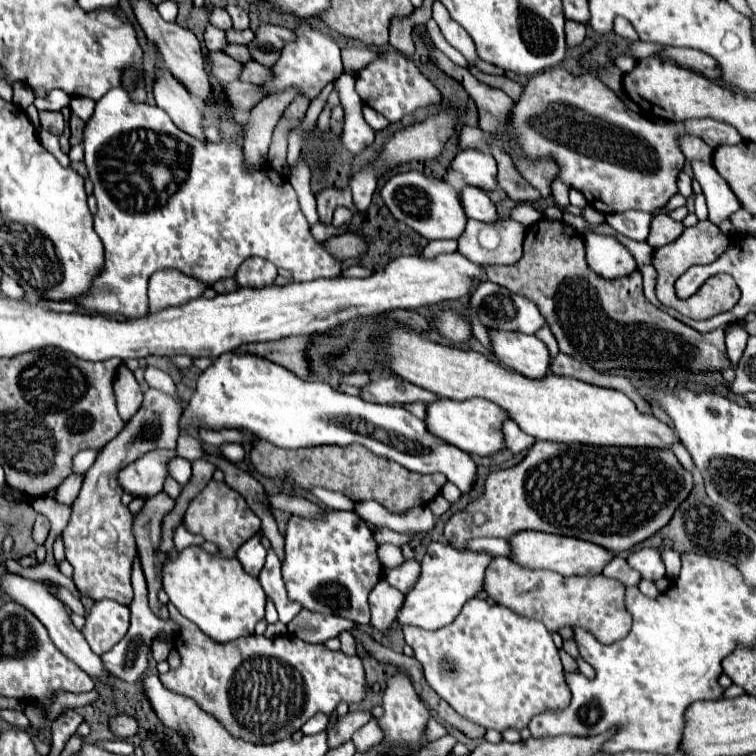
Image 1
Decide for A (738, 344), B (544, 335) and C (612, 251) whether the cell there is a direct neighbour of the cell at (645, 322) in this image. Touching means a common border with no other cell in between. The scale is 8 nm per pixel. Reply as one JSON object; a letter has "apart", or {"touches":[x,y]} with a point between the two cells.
{"A":{"touches":[725,346]},"B":{"touches":[554,336]},"C":{"touches":[594,271]}}

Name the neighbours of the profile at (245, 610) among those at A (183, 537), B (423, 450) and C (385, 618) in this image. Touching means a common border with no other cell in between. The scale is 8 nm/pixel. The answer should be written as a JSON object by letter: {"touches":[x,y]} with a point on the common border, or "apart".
{"A":{"touches":[189,545]},"B":"apart","C":"apart"}

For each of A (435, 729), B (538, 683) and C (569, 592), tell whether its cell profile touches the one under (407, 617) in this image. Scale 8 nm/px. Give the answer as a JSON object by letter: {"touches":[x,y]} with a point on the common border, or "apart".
{"A":"apart","B":{"touches":[440,627]},"C":{"touches":[484,572]}}

